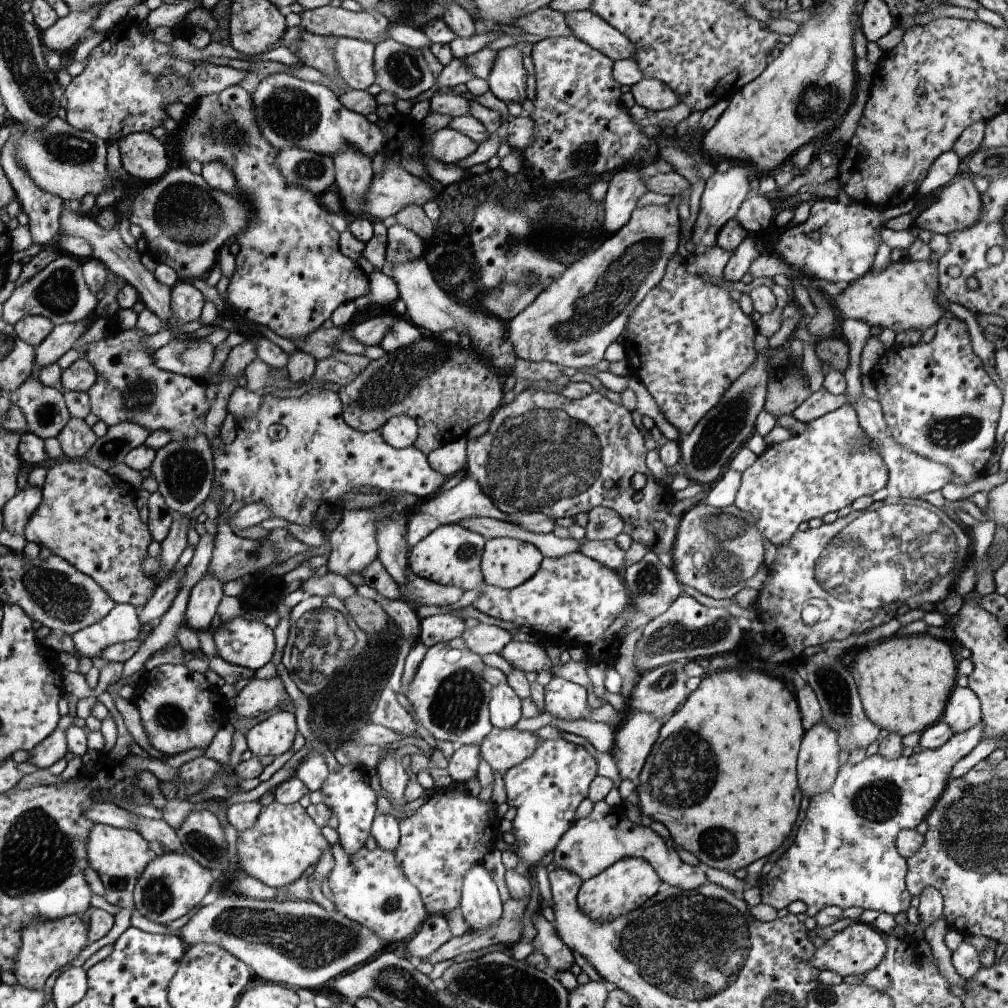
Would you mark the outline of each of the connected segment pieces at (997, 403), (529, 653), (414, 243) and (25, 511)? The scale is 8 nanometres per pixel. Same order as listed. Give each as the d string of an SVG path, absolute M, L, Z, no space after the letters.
M945 316L938 322L936 336L931 342L892 347L886 350L871 371L876 376L877 402L881 405L892 437L916 454L948 466L952 470L951 482L954 484L968 484L987 474L1004 399L1004 392L1000 391L987 374L983 362L974 354L967 329L964 321Z
M511 640L511 642L508 642L508 644L501 649L499 655L506 659L514 668L524 673L536 672L538 674L545 665L550 665L552 668L551 660L546 654L546 648L544 649L530 642L516 642L516 640Z
M396 224L388 229L386 260L390 264L404 263L418 259L426 250L424 240L408 228Z
M29 483L3 509L3 526L11 533L24 535L27 522L43 501L43 488Z

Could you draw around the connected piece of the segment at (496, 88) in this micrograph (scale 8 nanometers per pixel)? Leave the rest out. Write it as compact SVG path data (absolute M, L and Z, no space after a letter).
M508 47L497 52L488 86L494 96L504 103L519 103L526 96L526 68L518 47Z

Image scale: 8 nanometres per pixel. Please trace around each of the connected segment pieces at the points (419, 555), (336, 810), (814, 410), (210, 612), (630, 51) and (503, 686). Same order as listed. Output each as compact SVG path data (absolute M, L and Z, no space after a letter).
M459 524L445 525L434 530L419 545L410 548L407 564L414 575L440 585L451 585L464 591L472 590L484 581L483 551L487 540Z
M350 761L342 765L340 770L330 770L328 778L322 784L322 794L324 794L324 804L330 810L330 813L338 819L339 844L346 853L355 854L358 850L364 848L364 842L370 834L370 824L376 815L376 794L372 788L366 784L357 762Z
M819 390L816 393L812 393L803 404L800 404L800 407L792 412L792 417L798 421L798 424L800 422L808 424L838 410L838 408L845 406L847 403L845 394L834 396L829 392Z
M207 571L199 578L189 595L185 624L194 631L210 630L224 596L224 583Z
M579 11L566 16L567 26L573 31L573 36L595 50L602 51L608 58L620 61L635 56L635 45L597 15Z
M508 682L495 685L491 689L491 722L494 727L511 728L520 721L521 699Z

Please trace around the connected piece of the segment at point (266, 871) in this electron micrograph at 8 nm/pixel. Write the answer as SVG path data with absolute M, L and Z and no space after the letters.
M299 802L290 805L272 804L263 807L253 824L236 834L238 868L247 876L272 888L294 883L312 864L316 864L331 846L320 828L308 816Z

